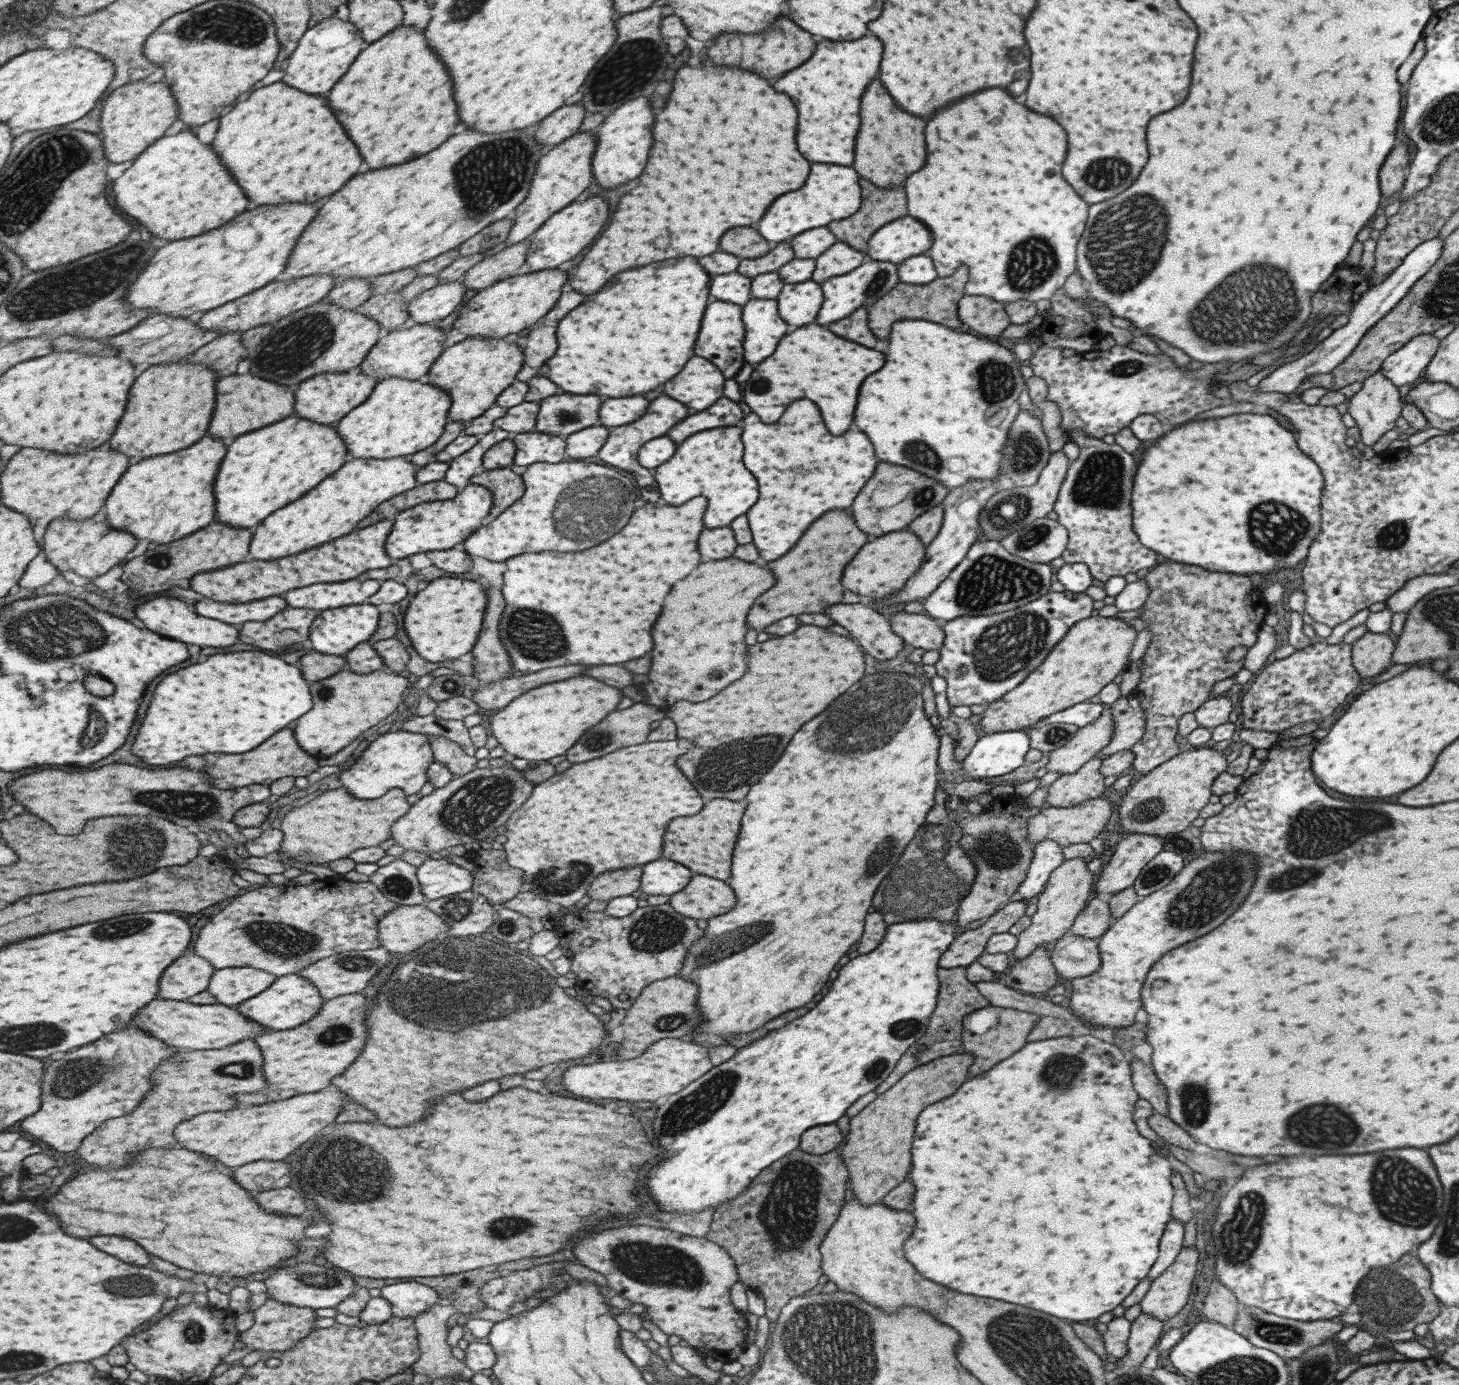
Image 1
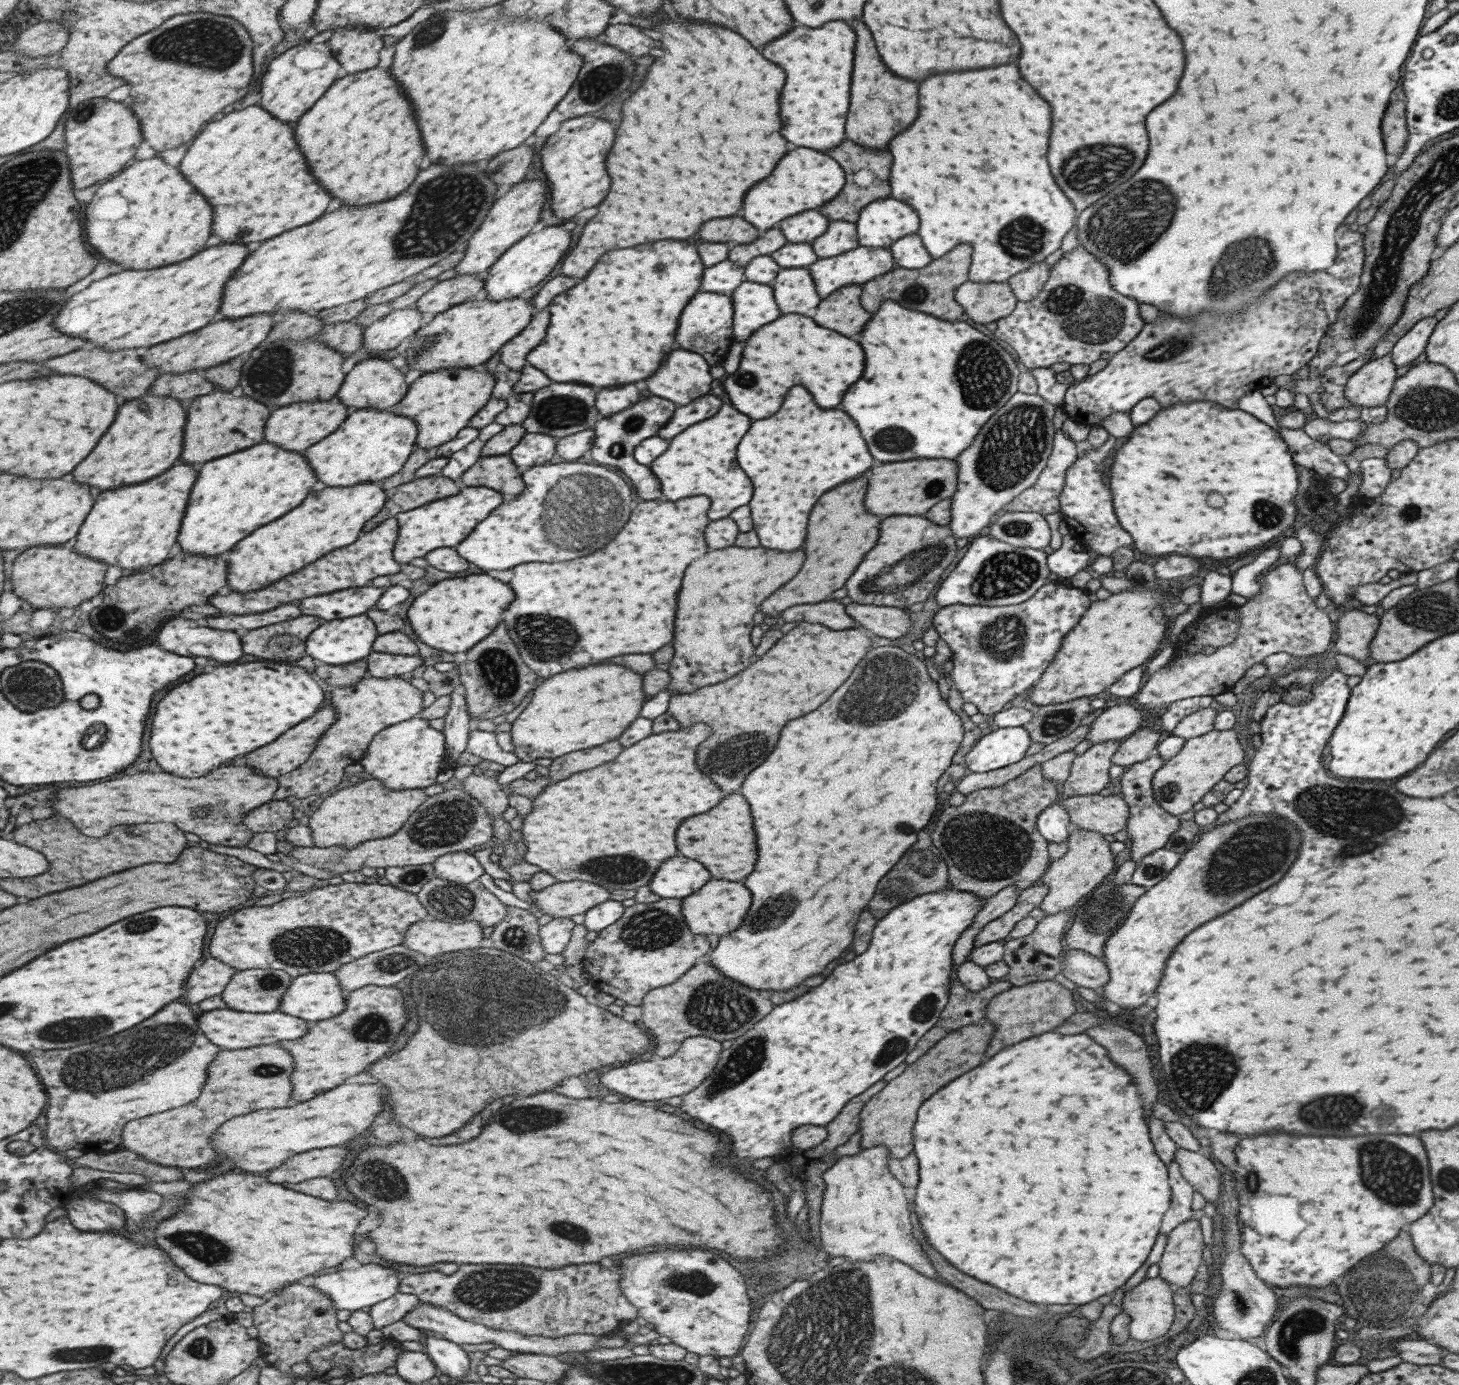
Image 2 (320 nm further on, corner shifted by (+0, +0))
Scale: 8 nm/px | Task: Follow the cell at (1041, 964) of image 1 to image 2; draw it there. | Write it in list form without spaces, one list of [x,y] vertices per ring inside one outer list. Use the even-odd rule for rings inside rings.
[[[1060,910],[1057,914],[1040,918],[1031,934],[1016,940],[1004,940],[1002,960],[1007,963],[1008,974],[1001,980],[1010,982],[1013,987],[1029,982],[1053,980],[1054,976],[1060,972],[1063,947],[1061,938],[1069,926],[1067,922],[1069,922],[1067,910]]]

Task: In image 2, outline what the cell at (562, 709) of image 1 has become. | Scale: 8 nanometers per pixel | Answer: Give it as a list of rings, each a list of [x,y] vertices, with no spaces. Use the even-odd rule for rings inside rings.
[[[595,664],[581,670],[559,672],[547,678],[541,686],[533,690],[531,702],[511,723],[508,732],[514,746],[513,753],[519,762],[531,762],[537,758],[557,758],[573,750],[593,748],[603,742],[615,740],[637,718],[643,706],[643,700],[645,700],[645,694],[641,692],[641,676],[631,672],[629,668],[623,668],[617,664]]]

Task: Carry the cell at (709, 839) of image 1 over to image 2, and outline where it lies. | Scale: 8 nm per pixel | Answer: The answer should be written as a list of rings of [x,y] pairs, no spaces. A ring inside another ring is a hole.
[[[727,796],[705,814],[697,814],[679,824],[675,844],[681,856],[701,862],[713,878],[737,882],[745,878],[755,864],[755,834],[747,802],[741,796]]]

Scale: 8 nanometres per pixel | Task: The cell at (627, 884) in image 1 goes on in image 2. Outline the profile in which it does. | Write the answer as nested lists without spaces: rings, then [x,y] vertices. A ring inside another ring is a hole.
[[[556,881],[543,890],[529,891],[534,906],[530,910],[538,915],[549,915],[555,918],[568,918],[584,914],[592,906],[606,901],[611,890],[598,884],[585,881]]]

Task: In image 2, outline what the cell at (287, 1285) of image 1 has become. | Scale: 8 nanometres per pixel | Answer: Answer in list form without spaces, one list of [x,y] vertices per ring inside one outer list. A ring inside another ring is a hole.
[[[364,1264],[357,1268],[357,1270],[343,1270],[343,1272],[319,1276],[313,1285],[325,1294],[328,1294],[339,1310],[357,1311],[368,1306],[375,1306],[383,1299],[397,1293],[401,1276],[401,1273],[391,1270],[391,1268],[383,1268],[381,1264]]]

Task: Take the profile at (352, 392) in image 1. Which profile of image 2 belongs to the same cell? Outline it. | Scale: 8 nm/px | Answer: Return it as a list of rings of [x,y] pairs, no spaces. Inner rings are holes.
[[[334,397],[332,400],[303,401],[278,407],[272,412],[270,420],[267,421],[265,441],[279,444],[279,447],[283,447],[285,450],[302,453],[334,434],[346,421],[351,411],[346,403],[338,397]]]

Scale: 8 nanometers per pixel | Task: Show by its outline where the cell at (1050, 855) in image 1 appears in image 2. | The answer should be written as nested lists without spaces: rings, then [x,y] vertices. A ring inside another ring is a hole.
[[[1051,803],[1036,818],[1036,829],[1047,842],[1063,842],[1068,837],[1071,823],[1060,803]]]

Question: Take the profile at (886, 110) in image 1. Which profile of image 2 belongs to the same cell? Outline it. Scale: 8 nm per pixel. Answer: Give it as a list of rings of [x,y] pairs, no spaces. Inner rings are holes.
[[[851,20],[851,30],[855,32],[853,50],[853,70],[851,70],[851,100],[847,116],[845,138],[864,149],[881,150],[885,144],[905,130],[917,116],[917,82],[893,76],[879,60],[871,34],[859,20]]]

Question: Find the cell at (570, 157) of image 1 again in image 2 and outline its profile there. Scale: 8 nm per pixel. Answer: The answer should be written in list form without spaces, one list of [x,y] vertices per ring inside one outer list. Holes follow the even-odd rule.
[[[546,179],[521,180],[511,185],[507,192],[499,193],[479,228],[469,237],[461,260],[453,268],[456,271],[455,275],[477,274],[487,270],[500,254],[513,246],[518,239],[523,238],[538,221],[539,212],[547,200],[548,188]]]

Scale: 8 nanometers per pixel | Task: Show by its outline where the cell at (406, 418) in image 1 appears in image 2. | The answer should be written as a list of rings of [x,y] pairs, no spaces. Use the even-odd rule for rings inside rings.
[[[363,408],[351,411],[346,421],[318,445],[302,452],[303,456],[310,459],[311,467],[315,468],[319,487],[327,486],[355,486],[362,482],[380,482],[399,473],[407,457],[416,448],[418,438],[417,422],[407,415],[393,413],[390,410],[377,410],[376,408]]]

